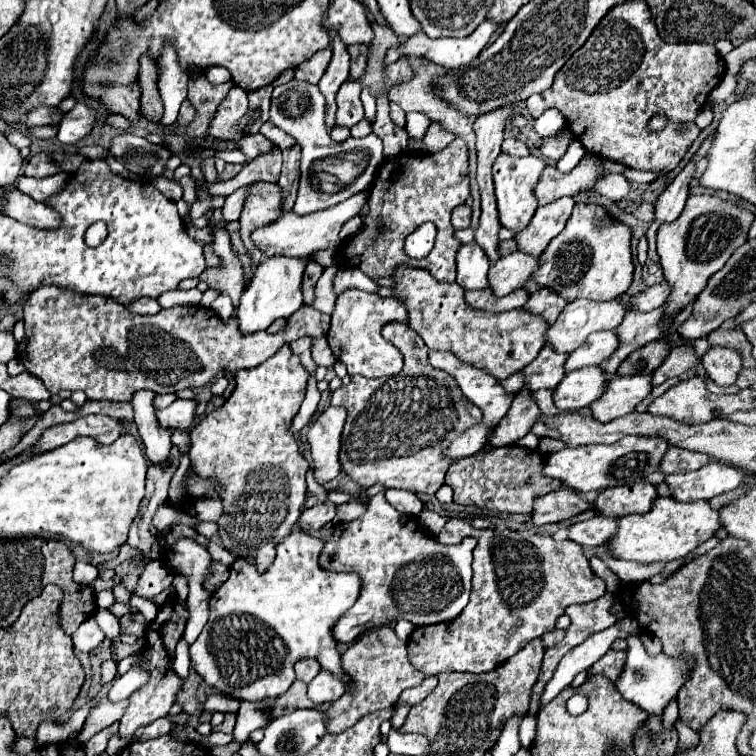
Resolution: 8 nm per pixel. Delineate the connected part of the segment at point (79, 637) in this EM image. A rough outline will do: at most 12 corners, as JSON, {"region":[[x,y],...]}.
{"region":[[94,618],[72,634],[80,652],[92,652],[104,642]]}

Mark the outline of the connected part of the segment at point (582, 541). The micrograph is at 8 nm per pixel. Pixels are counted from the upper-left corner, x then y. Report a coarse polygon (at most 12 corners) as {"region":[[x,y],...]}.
{"region":[[598,514],[572,524],[568,538],[584,548],[608,542],[618,518]]}

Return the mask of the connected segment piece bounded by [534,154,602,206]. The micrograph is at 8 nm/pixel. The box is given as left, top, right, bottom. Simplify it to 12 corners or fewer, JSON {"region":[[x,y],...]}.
{"region":[[586,154],[570,174],[546,166],[534,188],[538,206],[594,190],[598,158]]}

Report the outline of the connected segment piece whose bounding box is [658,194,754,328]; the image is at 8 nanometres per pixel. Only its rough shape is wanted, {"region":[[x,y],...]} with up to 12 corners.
{"region":[[710,194],[658,230],[668,328],[748,240],[754,214]]}

